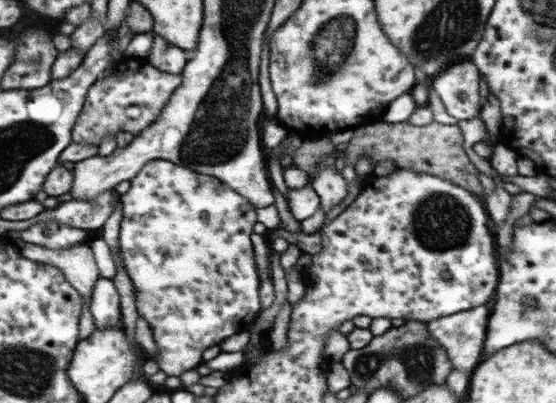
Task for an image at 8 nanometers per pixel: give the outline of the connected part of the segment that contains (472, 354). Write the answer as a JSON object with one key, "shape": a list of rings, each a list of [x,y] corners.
{"shape":[[[485,305],[427,322],[428,332],[444,348],[443,352],[448,358],[452,370],[464,372],[469,376],[478,367],[482,350],[486,350],[484,346],[484,340],[487,340],[486,324],[490,324],[490,322],[488,322],[488,308]]]}

